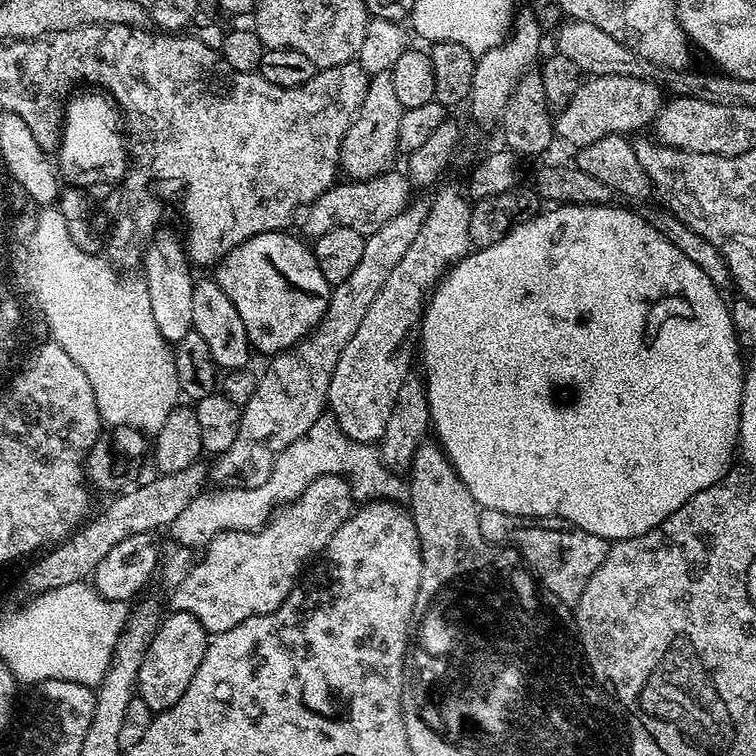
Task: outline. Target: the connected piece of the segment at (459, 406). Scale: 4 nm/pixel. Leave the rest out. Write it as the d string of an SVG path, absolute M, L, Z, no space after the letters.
M556 206L535 218L527 220L525 224L519 224L505 240L498 242L489 248L481 248L464 257L451 272L440 282L436 291L432 293L424 310L422 321L422 333L424 332L424 372L428 375L426 380L426 395L428 398L428 410L430 413L430 424L437 432L438 443L448 456L448 460L454 466L454 470L462 478L462 482L470 490L481 509L493 508L499 512L505 512L511 516L523 516L525 518L548 518L544 516L561 516L561 521L580 528L583 532L589 532L595 536L602 536L609 542L617 540L635 540L637 536L649 535L653 530L659 529L682 507L686 501L692 499L702 490L709 488L711 484L717 484L729 471L728 463L732 460L732 451L738 448L738 437L740 434L740 406L744 402L744 378L746 375L746 364L740 361L742 345L736 339L736 331L732 325L732 313L729 305L724 304L721 289L715 288L682 254L682 250L672 245L667 238L663 237L650 224L643 215L636 212L627 212L624 208L612 208L613 206Z

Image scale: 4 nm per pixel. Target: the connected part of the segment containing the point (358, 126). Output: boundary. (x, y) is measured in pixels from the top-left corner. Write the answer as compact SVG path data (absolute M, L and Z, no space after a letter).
M381 74L371 77L368 93L356 121L344 139L340 148L340 166L349 181L369 181L385 172L393 171L392 164L398 157L400 147L400 127L406 109L398 102L398 93L394 90L391 75Z

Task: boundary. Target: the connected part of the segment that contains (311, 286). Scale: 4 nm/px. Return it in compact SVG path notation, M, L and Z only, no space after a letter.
M267 232L250 238L224 257L216 274L220 289L228 295L230 302L234 302L234 310L238 310L239 316L242 317L249 344L264 356L279 357L295 349L305 338L311 337L324 323L330 305L330 286L326 278L322 278L322 270L318 270L315 251L309 245L307 248L302 241L288 235L292 234Z

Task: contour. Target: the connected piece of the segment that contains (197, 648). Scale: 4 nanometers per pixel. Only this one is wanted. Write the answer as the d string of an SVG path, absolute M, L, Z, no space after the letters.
M183 610L175 611L174 614L165 624L163 621L149 649L149 657L140 671L138 696L153 710L172 708L186 694L200 663L204 661L210 643L210 634L198 618Z

